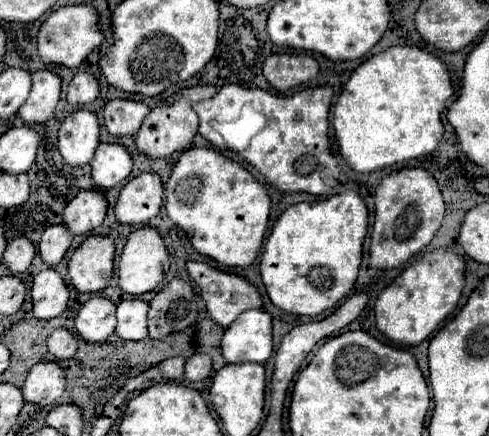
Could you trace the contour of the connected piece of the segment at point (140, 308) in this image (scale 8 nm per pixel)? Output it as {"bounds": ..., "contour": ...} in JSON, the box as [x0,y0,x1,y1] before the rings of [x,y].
{"bounds":[116,300,148,340],"contour":[[[124,300],[118,304],[116,310],[116,318],[118,318],[118,326],[116,326],[116,336],[120,336],[122,340],[142,340],[148,336],[148,302],[144,300]]]}

